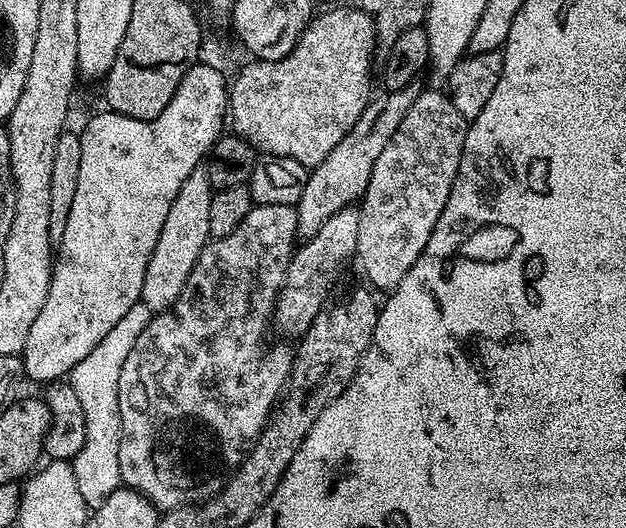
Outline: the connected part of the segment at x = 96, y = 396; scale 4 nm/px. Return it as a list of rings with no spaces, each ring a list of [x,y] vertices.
[[[142,302],[135,304],[77,366],[69,374],[69,383],[73,394],[81,401],[81,411],[85,413],[85,446],[70,461],[73,474],[77,478],[77,490],[81,490],[81,498],[88,509],[94,510],[109,498],[123,484],[121,465],[117,462],[117,450],[121,450],[121,406],[119,405],[119,383],[121,382],[121,366],[125,366],[125,358],[133,351],[133,345],[145,326],[149,326],[152,312]]]

